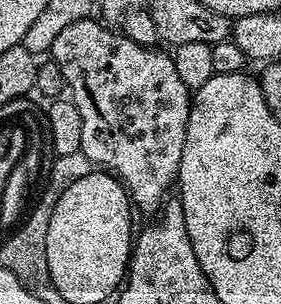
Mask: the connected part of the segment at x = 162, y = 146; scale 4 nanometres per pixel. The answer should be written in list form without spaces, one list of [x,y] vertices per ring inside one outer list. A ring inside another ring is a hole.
[[[87,19],[85,21],[71,23],[69,27],[64,27],[64,31],[60,31],[60,35],[56,35],[56,39],[52,42],[49,56],[52,58],[53,64],[60,67],[60,71],[66,80],[66,89],[68,90],[69,96],[73,100],[76,111],[80,111],[80,123],[84,126],[80,135],[80,143],[82,144],[81,153],[88,155],[88,159],[92,159],[95,166],[109,171],[113,176],[117,177],[119,181],[125,184],[126,191],[130,194],[133,208],[137,210],[137,212],[139,209],[142,213],[154,215],[163,208],[164,202],[168,197],[166,192],[168,192],[169,189],[171,192],[172,186],[178,180],[180,155],[184,155],[184,135],[188,131],[188,115],[190,114],[192,90],[180,80],[180,74],[176,71],[176,63],[169,52],[161,53],[161,48],[141,45],[132,39],[128,39],[125,33],[121,31],[115,31],[115,33],[113,33],[110,29],[113,28],[107,27],[98,19]]]

